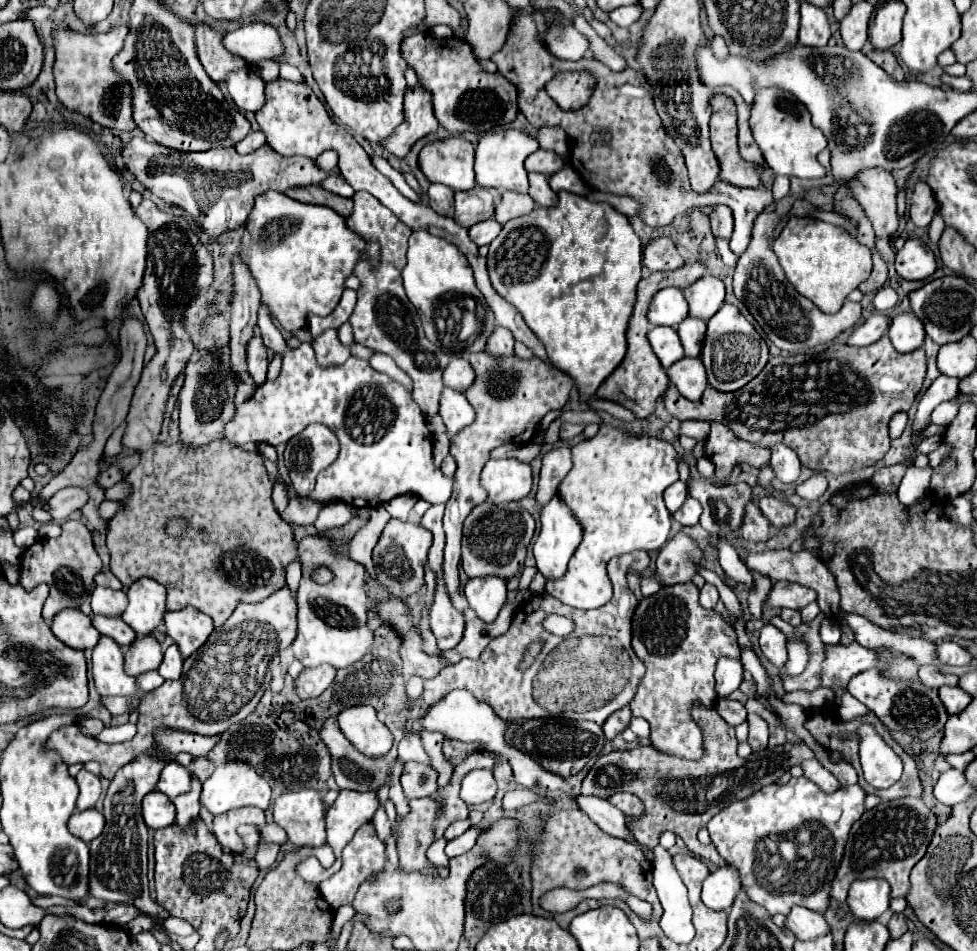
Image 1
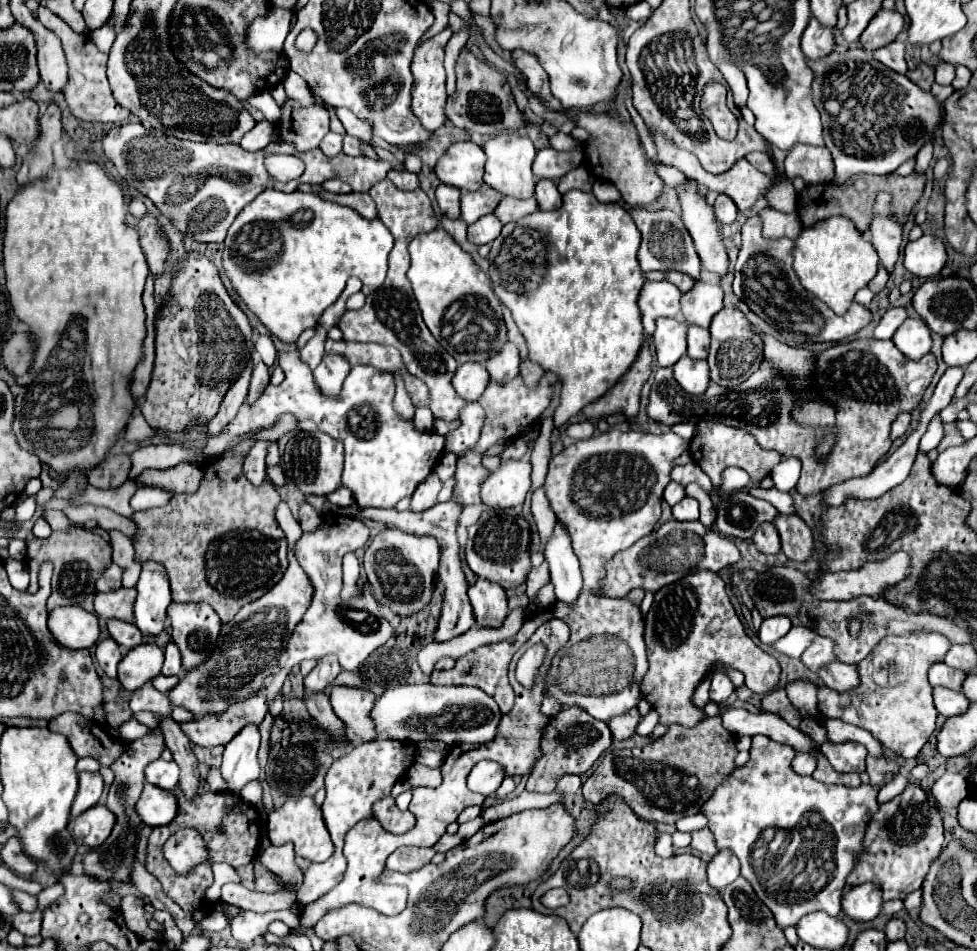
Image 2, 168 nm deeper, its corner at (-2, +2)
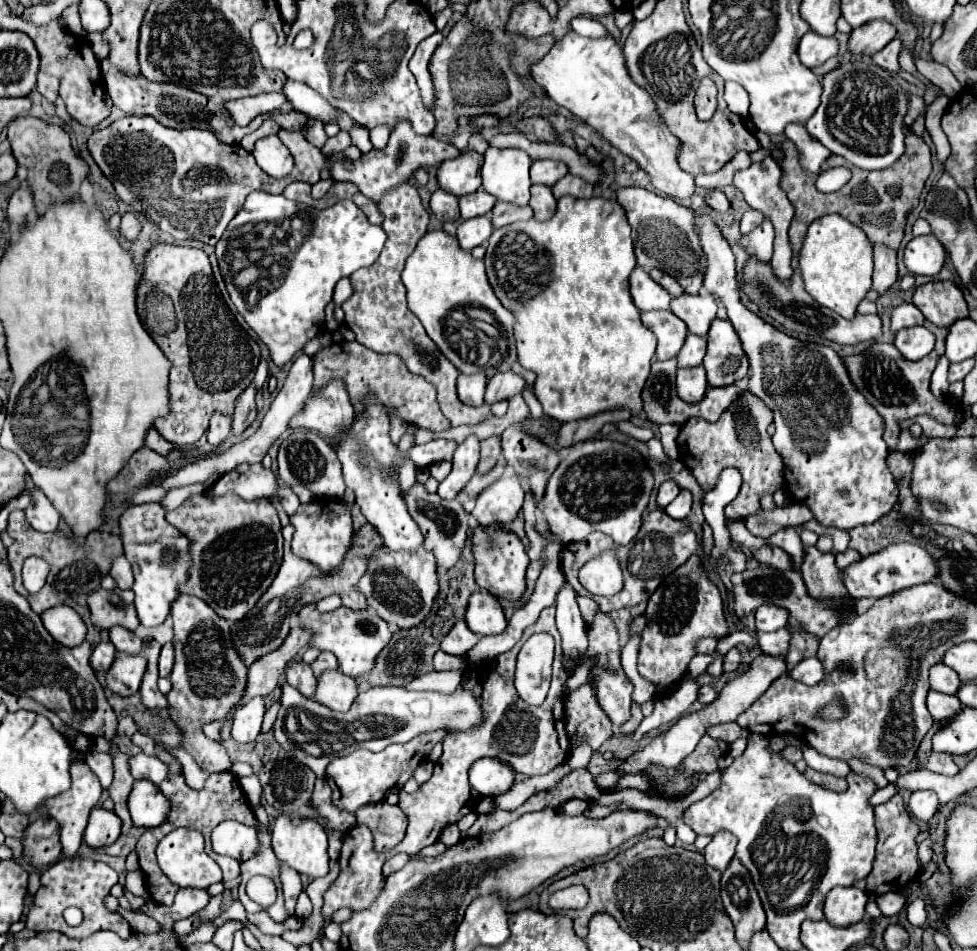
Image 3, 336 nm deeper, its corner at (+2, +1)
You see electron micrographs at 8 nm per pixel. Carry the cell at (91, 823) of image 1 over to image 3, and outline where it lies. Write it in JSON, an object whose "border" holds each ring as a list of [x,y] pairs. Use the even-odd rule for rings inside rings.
{"border":[[[97,807],[89,815],[89,823],[85,827],[83,839],[89,847],[103,849],[117,841],[117,837],[121,835],[121,827],[123,827],[123,823],[113,811]]]}

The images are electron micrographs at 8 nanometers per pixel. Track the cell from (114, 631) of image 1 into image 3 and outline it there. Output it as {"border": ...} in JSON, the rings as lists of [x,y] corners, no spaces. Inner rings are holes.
{"border":[[[111,627],[109,637],[111,637],[111,643],[115,645],[115,649],[121,651],[121,653],[139,655],[141,649],[143,649],[143,641],[135,633],[131,633],[123,627]]]}

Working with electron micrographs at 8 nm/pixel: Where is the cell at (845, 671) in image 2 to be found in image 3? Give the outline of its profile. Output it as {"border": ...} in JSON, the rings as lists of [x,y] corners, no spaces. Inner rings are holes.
{"border":[[[807,657],[789,671],[789,677],[801,683],[807,683],[807,685],[815,685],[823,679],[823,665],[819,663],[817,657]]]}

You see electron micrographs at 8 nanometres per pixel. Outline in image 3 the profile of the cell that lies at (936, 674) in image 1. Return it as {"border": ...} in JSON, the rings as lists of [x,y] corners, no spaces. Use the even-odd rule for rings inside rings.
{"border":[[[937,663],[935,667],[931,667],[931,675],[929,675],[929,683],[931,683],[931,689],[933,691],[939,691],[939,693],[947,693],[947,695],[955,695],[961,681],[959,677],[955,675],[953,669],[949,669],[947,665],[943,663]]]}

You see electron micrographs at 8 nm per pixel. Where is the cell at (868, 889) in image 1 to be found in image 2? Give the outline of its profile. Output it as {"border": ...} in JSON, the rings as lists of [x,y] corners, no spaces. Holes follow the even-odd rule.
{"border":[[[873,882],[859,884],[851,888],[843,898],[841,898],[843,912],[857,920],[857,922],[869,922],[873,920],[881,908],[883,908],[883,898],[881,898],[881,888]]]}

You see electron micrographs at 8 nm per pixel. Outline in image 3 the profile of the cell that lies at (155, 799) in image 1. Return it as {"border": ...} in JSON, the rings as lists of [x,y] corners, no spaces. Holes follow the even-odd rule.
{"border":[[[135,781],[127,799],[131,821],[135,827],[157,827],[163,823],[169,803],[159,787],[151,781]]]}

